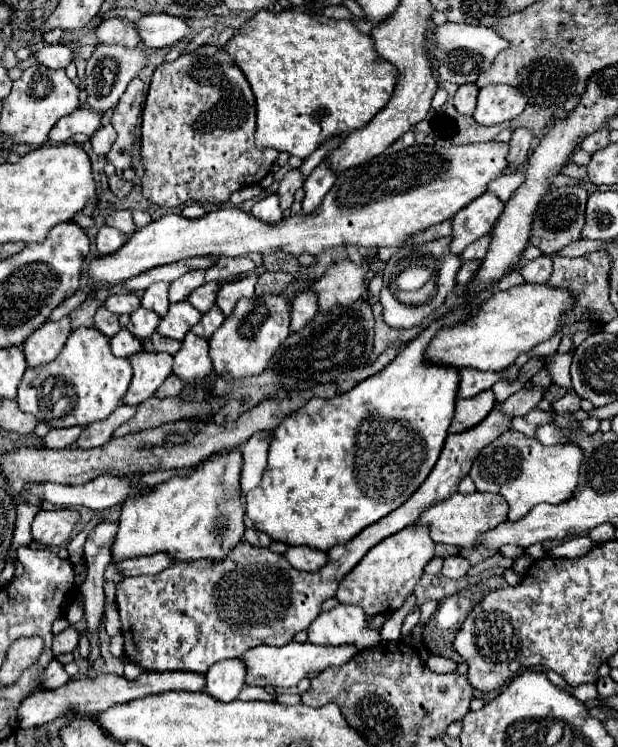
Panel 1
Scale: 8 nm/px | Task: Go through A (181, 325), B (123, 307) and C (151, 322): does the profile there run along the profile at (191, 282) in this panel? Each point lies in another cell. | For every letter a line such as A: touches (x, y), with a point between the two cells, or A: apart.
A: touches (178, 302)
B: apart
C: apart

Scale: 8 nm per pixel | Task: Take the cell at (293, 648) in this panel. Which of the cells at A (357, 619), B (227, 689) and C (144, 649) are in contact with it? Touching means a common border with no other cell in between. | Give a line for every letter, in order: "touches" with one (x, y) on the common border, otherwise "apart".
A: touches (333, 645)
B: touches (247, 669)
C: touches (267, 645)

